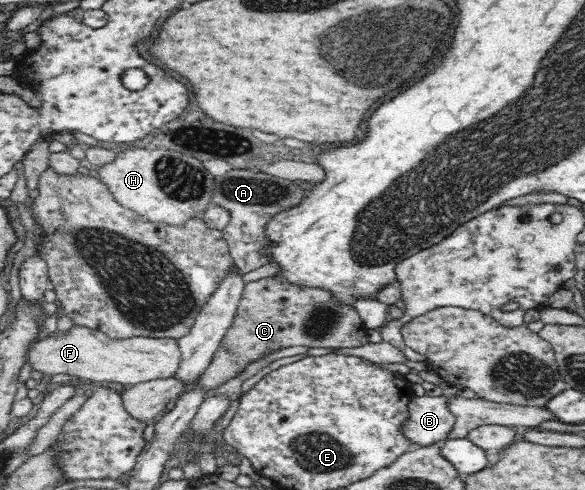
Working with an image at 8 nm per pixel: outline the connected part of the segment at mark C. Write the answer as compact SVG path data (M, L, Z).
M282 276L246 282L232 324L210 365L200 374L200 386L206 391L218 388L236 378L249 364L288 347L363 347L371 343L366 338L366 331L357 309L338 302L328 290L290 284Z

